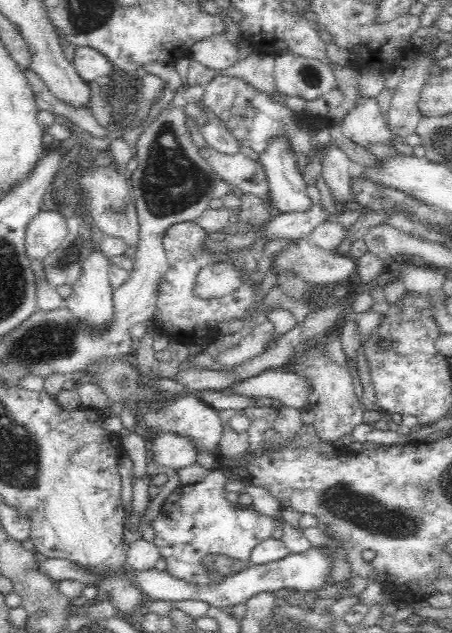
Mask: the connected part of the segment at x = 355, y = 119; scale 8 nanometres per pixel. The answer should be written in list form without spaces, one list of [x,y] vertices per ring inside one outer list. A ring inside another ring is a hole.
[[[359,96],[356,107],[352,108],[340,124],[344,136],[355,143],[386,143],[393,138],[386,126],[385,116],[379,112],[376,99]]]

